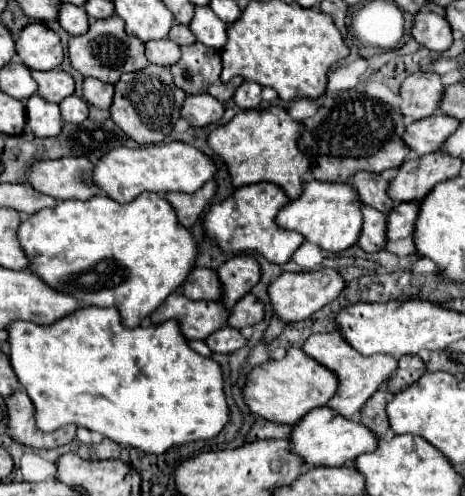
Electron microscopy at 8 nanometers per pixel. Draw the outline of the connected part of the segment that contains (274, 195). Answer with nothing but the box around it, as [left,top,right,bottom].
[203,182,305,264]

